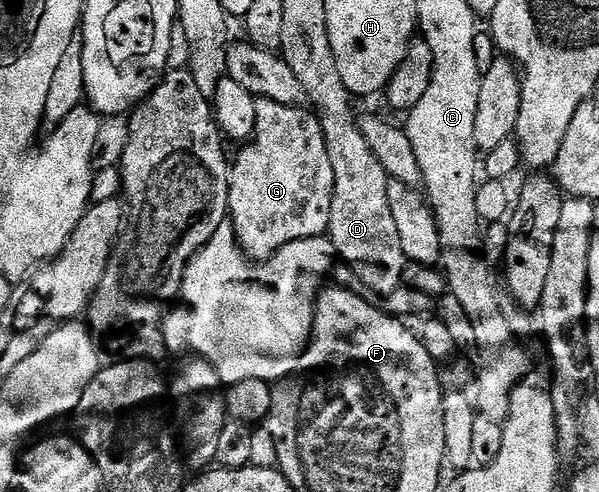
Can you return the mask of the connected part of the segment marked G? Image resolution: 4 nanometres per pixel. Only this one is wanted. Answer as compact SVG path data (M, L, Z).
M256 99L256 130L254 139L235 159L230 174L229 223L234 225L234 233L242 251L255 262L272 258L288 242L321 236L329 229L334 175L332 161L328 158L328 146L324 142L322 121L313 111L299 106L292 108L280 102Z

